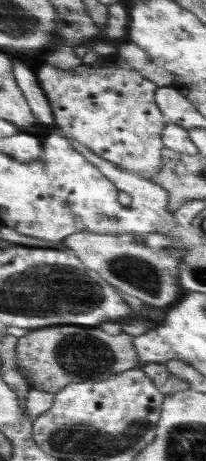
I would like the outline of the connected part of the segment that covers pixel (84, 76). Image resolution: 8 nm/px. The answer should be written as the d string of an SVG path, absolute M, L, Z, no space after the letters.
M118 52L101 56L95 64L83 63L73 70L58 69L40 62L36 62L36 65L38 65L35 67L38 83L50 104L58 129L88 145L98 156L143 178L150 179L150 176L158 173L162 166L161 132L166 119L155 101L158 89L156 83L144 79L138 71L128 67L128 63Z

